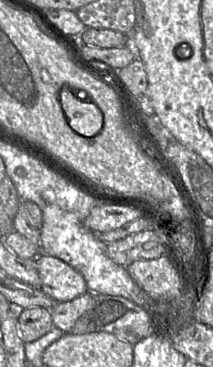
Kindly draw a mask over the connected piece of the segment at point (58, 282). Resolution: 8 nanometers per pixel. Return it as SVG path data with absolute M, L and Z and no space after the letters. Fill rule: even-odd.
M39 254L35 260L40 288L55 302L67 302L88 291L84 277L59 258Z

